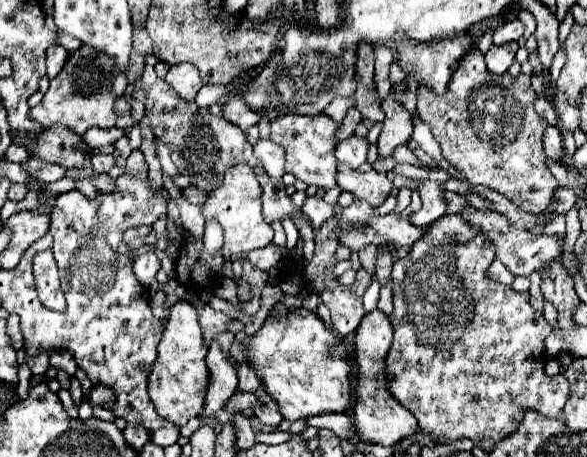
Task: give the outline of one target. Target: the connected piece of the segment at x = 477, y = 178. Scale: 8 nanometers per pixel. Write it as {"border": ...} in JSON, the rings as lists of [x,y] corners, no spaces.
{"border":[[[475,49],[471,57],[463,57],[463,65],[459,65],[455,77],[451,77],[451,85],[447,87],[447,93],[443,97],[435,97],[435,93],[427,93],[427,89],[417,91],[417,113],[429,125],[435,141],[441,145],[445,161],[449,161],[457,171],[461,171],[469,183],[485,185],[505,195],[521,211],[537,215],[547,209],[553,199],[553,191],[559,187],[559,183],[545,165],[547,157],[543,153],[541,139],[547,121],[543,121],[543,117],[539,117],[539,113],[535,111],[535,97],[537,95],[531,89],[529,75],[521,73],[515,79],[511,79],[509,75],[493,75],[485,67],[483,53]]]}

